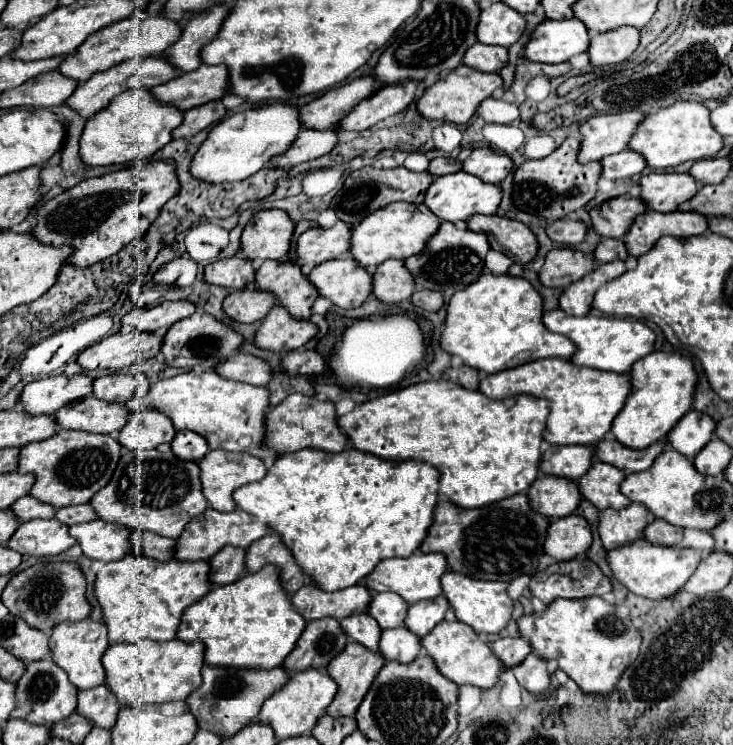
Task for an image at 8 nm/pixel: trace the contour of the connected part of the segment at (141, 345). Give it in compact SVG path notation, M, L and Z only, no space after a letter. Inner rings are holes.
M117 332L109 338L99 340L79 354L77 362L85 370L111 368L121 370L135 362L145 362L161 352L163 336L153 332Z

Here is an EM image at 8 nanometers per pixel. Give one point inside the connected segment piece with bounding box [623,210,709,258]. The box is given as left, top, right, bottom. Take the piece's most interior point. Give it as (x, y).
(649, 227)

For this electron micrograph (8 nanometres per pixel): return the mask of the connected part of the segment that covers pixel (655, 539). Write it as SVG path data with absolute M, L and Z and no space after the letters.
M655 518L647 530L645 530L645 538L653 544L663 544L663 546L679 546L683 540L683 528L673 526L661 518Z

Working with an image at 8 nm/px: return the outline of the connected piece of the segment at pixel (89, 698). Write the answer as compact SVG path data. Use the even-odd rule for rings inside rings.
M107 684L81 690L77 700L77 712L87 716L99 728L113 728L117 714L123 708L123 704L117 702L117 696L113 694L113 690L109 690Z

